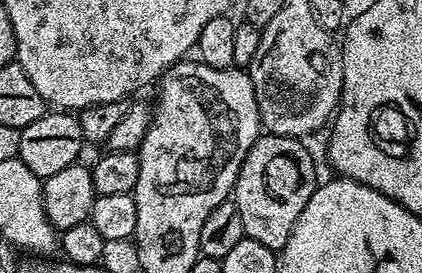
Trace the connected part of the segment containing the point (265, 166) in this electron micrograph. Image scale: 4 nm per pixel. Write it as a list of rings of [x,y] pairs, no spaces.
[[[259,134],[258,140],[252,145],[252,149],[248,149],[244,157],[244,165],[240,165],[240,173],[234,186],[232,201],[236,209],[240,209],[240,221],[244,221],[245,238],[260,241],[260,245],[268,245],[268,249],[276,253],[281,253],[284,245],[288,245],[288,237],[292,237],[296,217],[304,213],[308,197],[312,197],[314,188],[320,182],[318,171],[314,168],[314,159],[304,144],[302,139],[293,139],[287,135]]]

